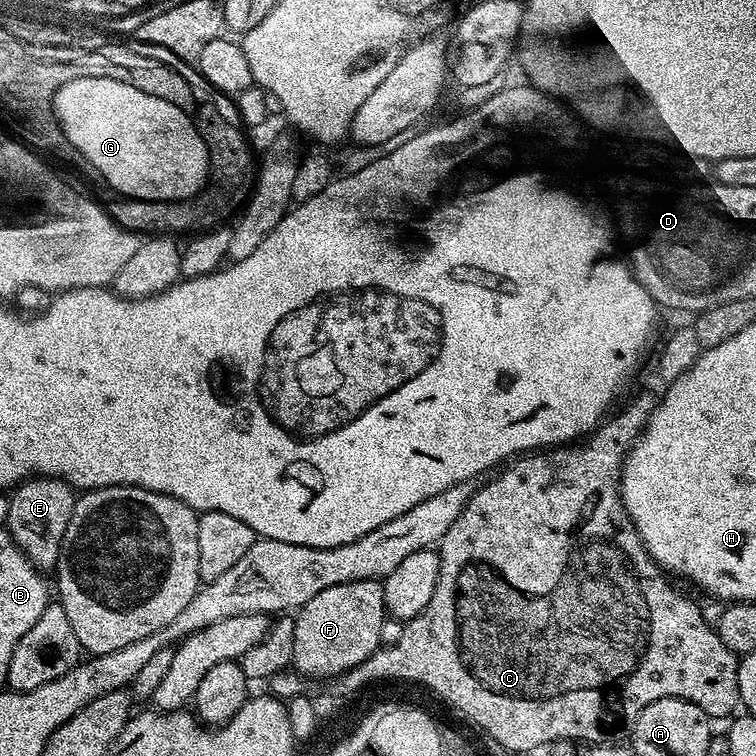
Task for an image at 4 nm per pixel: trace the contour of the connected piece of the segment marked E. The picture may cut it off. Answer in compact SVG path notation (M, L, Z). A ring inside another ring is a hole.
M55 476L29 478L11 489L6 527L14 543L25 552L35 568L52 570L59 564L60 543L66 534L66 522L70 522L76 497L72 485Z

